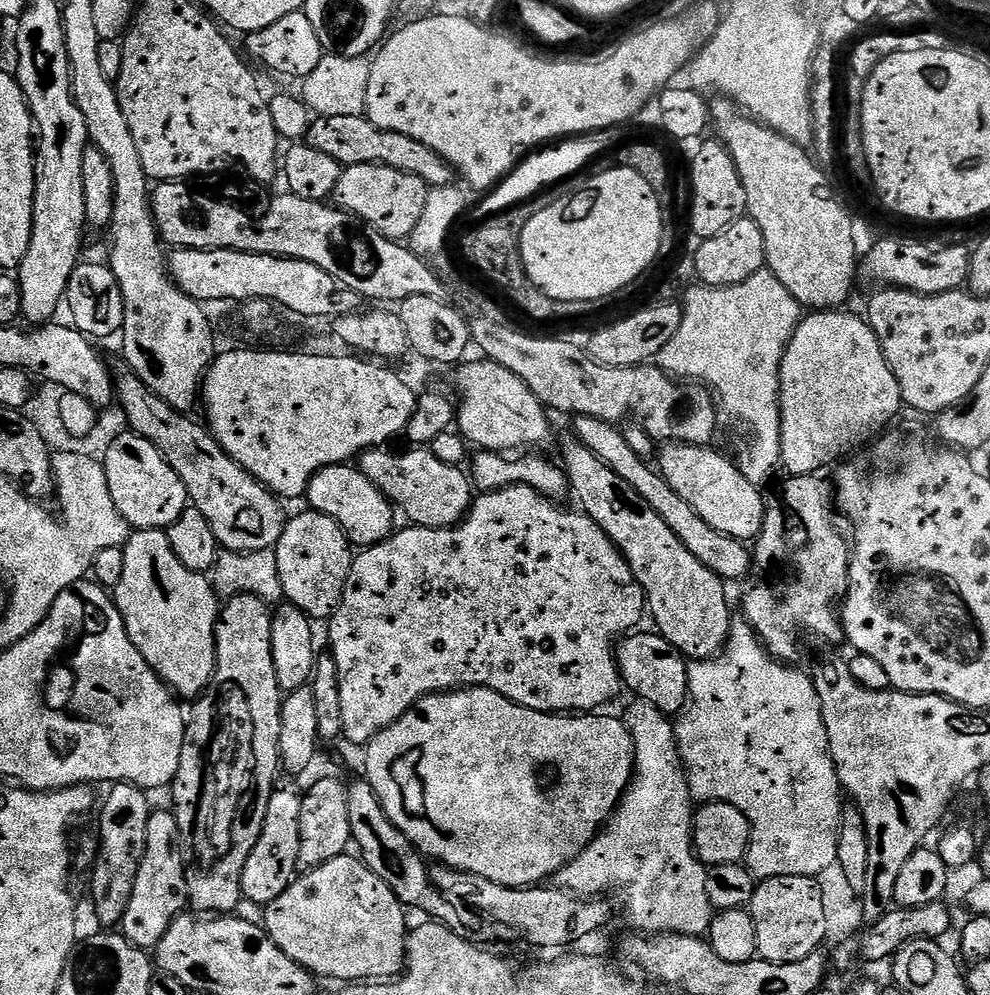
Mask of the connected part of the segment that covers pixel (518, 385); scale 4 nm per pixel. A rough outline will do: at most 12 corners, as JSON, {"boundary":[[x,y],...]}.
{"boundary":[[493,360],[459,365],[458,431],[485,452],[552,440],[543,404]]}

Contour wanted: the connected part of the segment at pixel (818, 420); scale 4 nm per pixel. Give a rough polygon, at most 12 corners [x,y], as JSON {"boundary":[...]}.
{"boundary":[[816,310],[780,363],[780,463],[875,441],[900,387],[863,315]]}

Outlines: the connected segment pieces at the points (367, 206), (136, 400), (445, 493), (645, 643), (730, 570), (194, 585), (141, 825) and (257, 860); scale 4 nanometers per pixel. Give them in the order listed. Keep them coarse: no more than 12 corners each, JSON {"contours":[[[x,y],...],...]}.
{"contours":[[[350,164],[334,200],[404,242],[427,182],[381,164]],[[124,370],[127,427],[182,478],[221,549],[275,549],[285,505]],[[427,447],[360,453],[358,467],[418,528],[452,528],[474,484]],[[655,631],[615,645],[625,689],[672,718],[689,661]],[[575,417],[575,439],[646,498],[694,558],[725,582],[753,553],[702,522],[617,425]],[[167,531],[122,547],[116,608],[177,697],[216,675],[213,581]],[[113,783],[100,812],[92,908],[116,926],[146,850],[145,789]],[[273,791],[240,875],[241,897],[274,902],[298,875],[302,796]]]}

